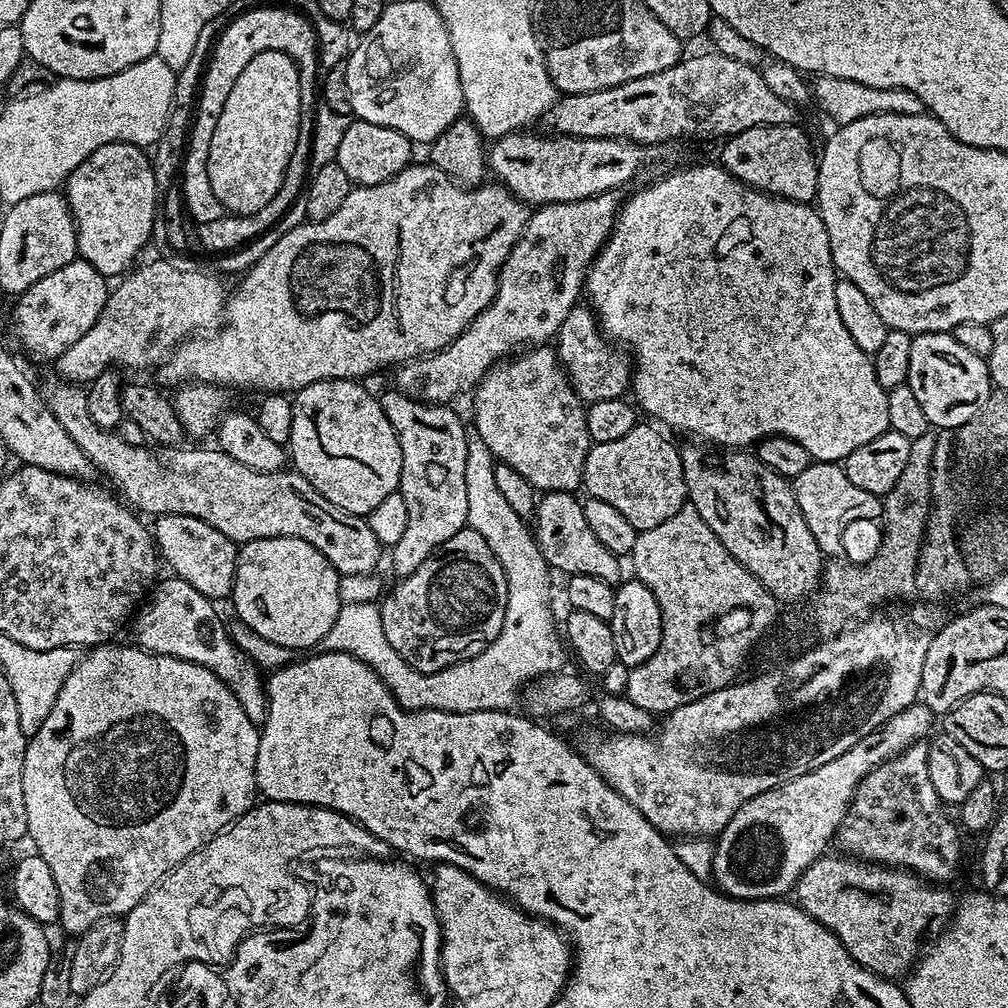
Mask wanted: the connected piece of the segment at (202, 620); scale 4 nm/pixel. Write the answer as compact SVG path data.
M177 576L162 581L153 589L150 604L143 605L132 622L133 643L150 653L182 658L215 673L238 698L246 716L257 724L267 719L266 684L257 664L233 642L225 621L222 622L215 603L194 586Z

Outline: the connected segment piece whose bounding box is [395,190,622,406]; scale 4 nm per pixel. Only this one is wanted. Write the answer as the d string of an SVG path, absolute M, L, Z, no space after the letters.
M613 190L574 202L539 205L529 215L528 225L522 230L518 242L510 250L504 265L500 267L500 281L490 306L486 306L486 310L482 310L482 314L472 320L468 329L458 338L454 338L454 342L446 345L441 352L421 356L419 360L410 360L407 364L399 365L395 369L395 387L407 396L422 400L426 404L448 406L453 403L455 396L460 396L463 392L471 393L491 368L511 357L517 350L525 346L547 345L555 337L562 322L566 322L566 314L570 314L570 310L577 307L579 300L576 299L579 296L581 299L585 291L588 269L596 261L598 253L604 249L604 244L616 225L622 203L620 195L619 191Z

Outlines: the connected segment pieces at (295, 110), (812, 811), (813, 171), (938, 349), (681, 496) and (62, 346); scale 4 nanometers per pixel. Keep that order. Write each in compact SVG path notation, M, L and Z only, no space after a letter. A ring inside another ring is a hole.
M284 52L258 54L238 74L208 147L210 186L225 213L249 216L278 193L298 142L299 84L297 65Z
M912 704L906 710L894 714L894 718L887 720L882 727L866 734L866 738L854 742L854 746L850 746L846 754L838 754L838 758L826 762L826 766L818 766L818 770L810 770L790 782L779 784L750 798L750 802L742 805L734 814L734 818L730 818L730 822L715 837L711 875L715 887L733 900L775 900L787 897L795 889L802 873L829 851L828 843L831 840L833 843L837 839L842 818L846 818L846 810L862 778L866 778L870 770L896 756L902 749L927 737L932 720L934 713L925 704Z
M796 124L754 126L723 141L719 163L735 180L770 196L783 196L800 204L815 201L818 186L818 156L806 133Z
M922 332L912 337L908 385L914 390L922 411L933 429L957 430L970 422L991 395L994 385L988 377L988 361L970 354L951 332Z
M638 422L634 430L630 430L630 434L625 434L623 438L593 444L586 454L582 485L583 491L588 491L587 495L591 499L607 502L614 506L614 510L621 511L626 522L630 522L637 532L662 526L666 518L674 518L678 510L685 508L688 500L680 448L672 445L659 427L648 424Z
M79 258L70 261L62 270L54 270L54 274L46 274L42 282L34 282L30 290L20 293L15 301L16 313L12 320L16 323L16 336L20 344L36 360L56 361L59 356L94 322L98 322L98 314L102 314L102 306L108 300L109 281L88 260Z

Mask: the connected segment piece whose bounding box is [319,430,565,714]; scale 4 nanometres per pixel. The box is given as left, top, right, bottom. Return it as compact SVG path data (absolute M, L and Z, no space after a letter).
M475 430L466 431L466 510L468 511L467 527L478 530L478 534L482 534L482 538L486 538L486 546L490 546L490 550L494 550L494 558L498 558L498 562L502 566L502 570L506 574L506 618L502 618L502 630L498 634L498 638L494 638L494 642L490 642L490 646L486 646L486 650L482 650L474 658L463 660L457 664L446 666L437 672L419 672L414 670L414 666L410 666L410 662L406 662L406 658L402 658L402 654L398 654L398 650L394 650L394 646L390 646L390 642L386 642L386 630L382 630L382 614L379 607L375 603L371 604L368 600L356 600L353 604L348 602L341 603L338 610L338 618L334 618L334 626L330 626L330 630L326 630L326 638L322 638L319 647L325 652L345 652L354 658L358 658L366 666L370 666L370 670L374 670L374 674L378 674L378 678L382 678L382 682L390 690L390 694L394 694L394 698L404 708L408 708L411 712L418 710L442 710L443 712L457 712L458 714L470 714L471 712L499 712L501 710L512 710L517 707L518 701L522 696L522 689L537 680L542 675L551 674L561 671L565 667L564 664L564 648L560 645L562 642L562 632L558 627L558 620L552 617L552 608L548 603L552 600L552 580L548 564L544 560L544 555L540 553L540 548L536 545L536 537L533 529L529 527L526 520L514 512L513 507L506 502L506 498L498 490L495 482L496 459L490 454L490 450L486 446L486 442L482 442L482 438Z

